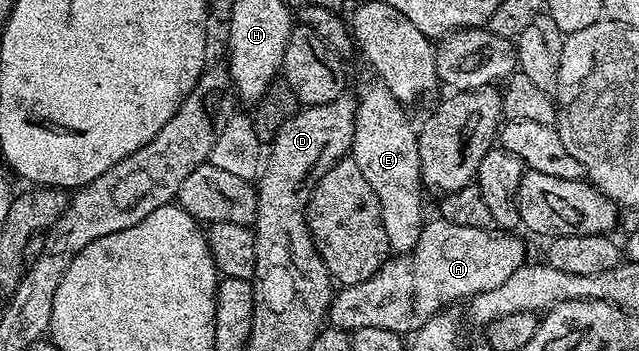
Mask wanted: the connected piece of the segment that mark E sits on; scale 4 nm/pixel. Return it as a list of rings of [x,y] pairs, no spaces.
[[[382,84],[368,86],[358,94],[356,123],[350,156],[358,164],[366,184],[378,196],[382,228],[386,228],[389,251],[408,254],[418,244],[426,221],[420,181],[417,127],[412,126],[405,107]]]

